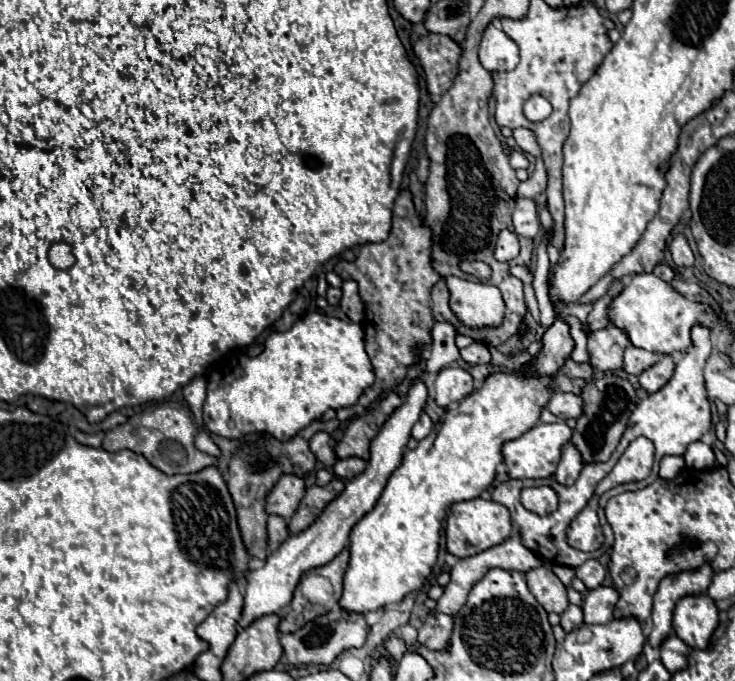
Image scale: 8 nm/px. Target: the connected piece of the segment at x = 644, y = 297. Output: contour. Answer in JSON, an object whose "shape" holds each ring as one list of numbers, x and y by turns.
{"shape":[[640,273,634,275,622,289,622,293,610,301,608,321,610,325,620,327,628,335,634,347,652,353,674,353,674,351,686,351,692,345,690,329,694,325,712,327,718,319,706,305,688,301,656,275]]}

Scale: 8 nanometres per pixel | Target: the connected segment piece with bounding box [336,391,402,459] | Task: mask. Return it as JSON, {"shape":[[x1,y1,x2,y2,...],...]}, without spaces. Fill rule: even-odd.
{"shape":[[392,391,388,393,372,411,368,411,362,417,356,417,354,421,350,421,350,425,346,427,342,439,336,445,336,455,338,459,346,459,346,457,364,457,368,459,368,445,374,439,374,435,378,433,380,425,386,421,386,417,402,403,402,399]]}

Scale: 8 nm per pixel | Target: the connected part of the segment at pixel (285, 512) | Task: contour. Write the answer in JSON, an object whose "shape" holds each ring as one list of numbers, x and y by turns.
{"shape":[[282,475,266,499,268,515,290,519,304,497,304,481,296,475]]}

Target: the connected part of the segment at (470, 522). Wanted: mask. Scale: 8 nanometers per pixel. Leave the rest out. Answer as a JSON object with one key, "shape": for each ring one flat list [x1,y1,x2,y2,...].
{"shape":[[470,499,470,501,460,501,454,503,448,511,446,517,446,549,448,553,456,557,472,557,480,551,486,551,494,545,500,545,510,537,512,531,512,521,510,521,510,511,494,501,486,499]]}

